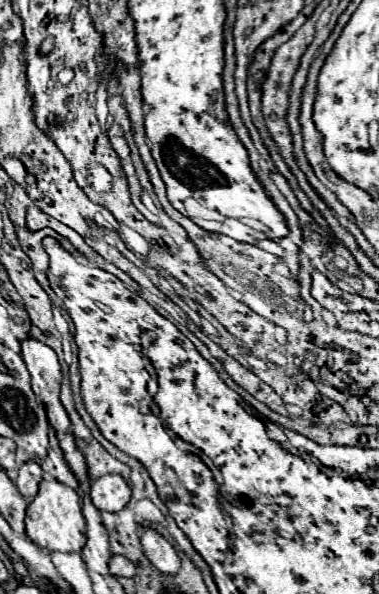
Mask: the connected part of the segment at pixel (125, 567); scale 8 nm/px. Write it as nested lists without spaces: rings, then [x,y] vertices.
[[[113,555],[111,561],[109,561],[109,571],[117,577],[133,577],[135,575],[135,565],[123,555]]]

